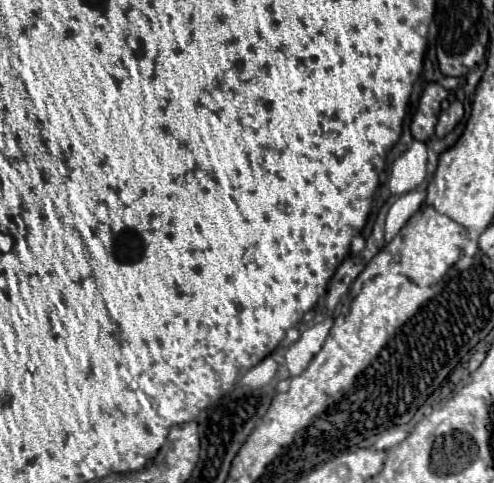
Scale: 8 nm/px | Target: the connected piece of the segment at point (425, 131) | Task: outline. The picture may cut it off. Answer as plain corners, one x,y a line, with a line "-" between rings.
435,82
425,86
421,100
419,100
417,114
413,116
413,122
411,122
411,134
415,140
427,142
435,134
435,124
441,114
441,102
447,96
449,96
449,92

